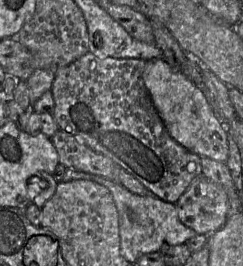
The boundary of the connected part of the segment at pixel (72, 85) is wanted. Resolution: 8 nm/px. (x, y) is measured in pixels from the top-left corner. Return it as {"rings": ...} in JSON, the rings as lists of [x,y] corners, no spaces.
{"rings":[[[88,52],[55,73],[51,92],[55,101],[52,113],[60,129],[70,133],[94,151],[101,153],[143,184],[152,195],[175,203],[191,181],[201,174],[201,157],[177,143],[168,133],[143,80],[146,60],[100,58]]]}

